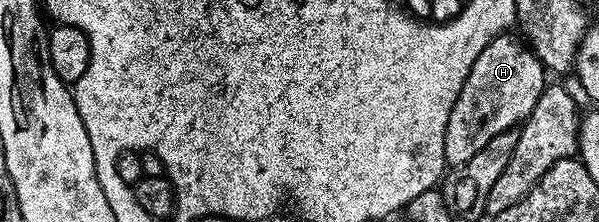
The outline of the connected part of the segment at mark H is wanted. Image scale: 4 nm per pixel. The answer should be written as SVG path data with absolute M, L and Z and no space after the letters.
M506 32L500 34L498 38L492 38L487 44L487 48L483 48L483 52L479 52L475 64L471 64L471 72L451 108L451 116L447 120L445 160L450 167L462 166L495 136L499 136L504 130L524 122L528 118L531 108L535 108L539 96L545 91L547 85L546 68L541 65L540 60L520 37L512 38L511 35L512 33Z

